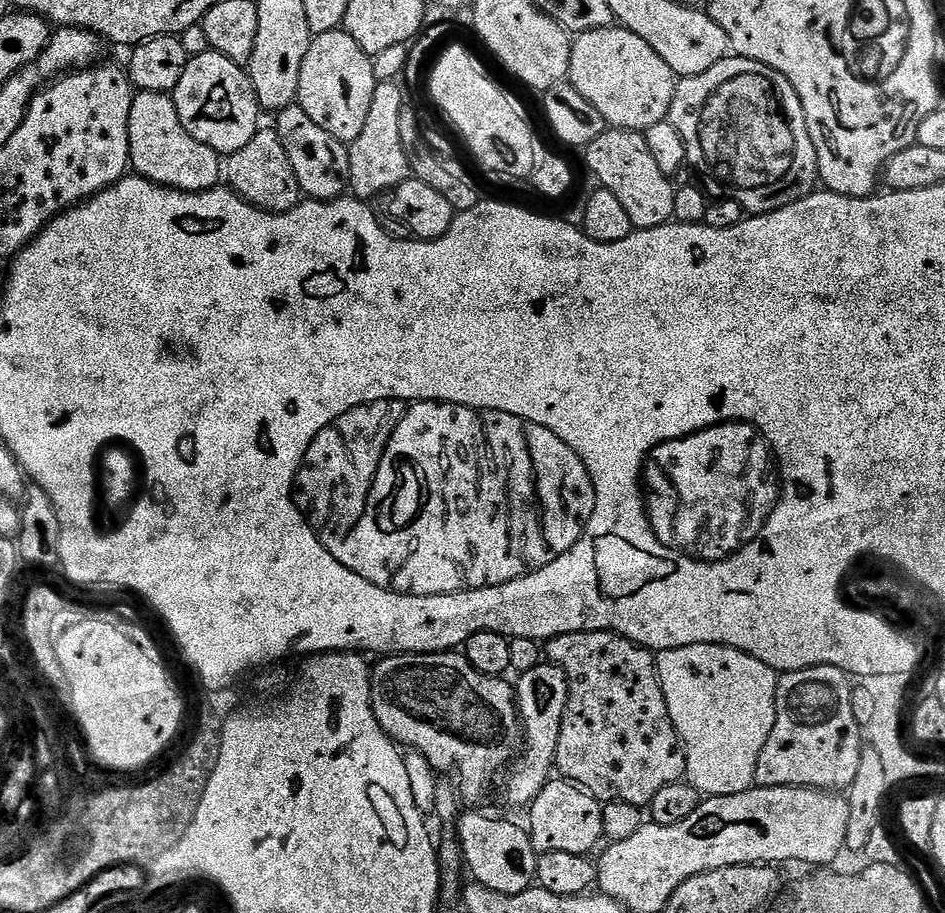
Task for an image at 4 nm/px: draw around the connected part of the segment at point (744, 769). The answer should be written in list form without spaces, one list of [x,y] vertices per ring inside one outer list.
[[[695,644],[659,653],[656,673],[672,725],[684,749],[687,783],[705,797],[729,796],[753,787],[756,763],[776,721],[776,669],[766,666],[766,662],[758,662],[758,658],[742,650],[717,644]]]

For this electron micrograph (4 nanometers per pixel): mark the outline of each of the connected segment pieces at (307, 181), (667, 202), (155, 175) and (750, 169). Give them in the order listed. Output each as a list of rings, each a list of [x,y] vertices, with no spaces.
[[[293,102],[288,108],[282,109],[275,117],[274,131],[286,150],[286,158],[290,158],[290,166],[300,183],[301,193],[310,200],[339,200],[345,195],[346,181],[348,179],[348,149],[345,145],[336,142],[326,130],[322,130],[300,109],[299,103]]]
[[[605,130],[583,149],[582,156],[589,170],[596,175],[595,183],[610,190],[610,194],[622,202],[622,210],[630,216],[633,229],[657,228],[673,219],[676,188],[673,181],[658,170],[658,162],[654,162],[643,132]]]
[[[136,92],[128,119],[128,162],[131,171],[178,192],[205,192],[222,180],[222,160],[217,152],[202,146],[180,125],[171,95],[163,92]]]
[[[735,54],[720,60],[697,76],[685,76],[676,85],[667,119],[678,130],[689,165],[705,172],[725,188],[727,199],[738,202],[748,214],[777,212],[796,200],[802,200],[817,187],[816,152],[807,143],[796,141],[796,132],[788,125],[780,100],[772,89],[764,65]]]

